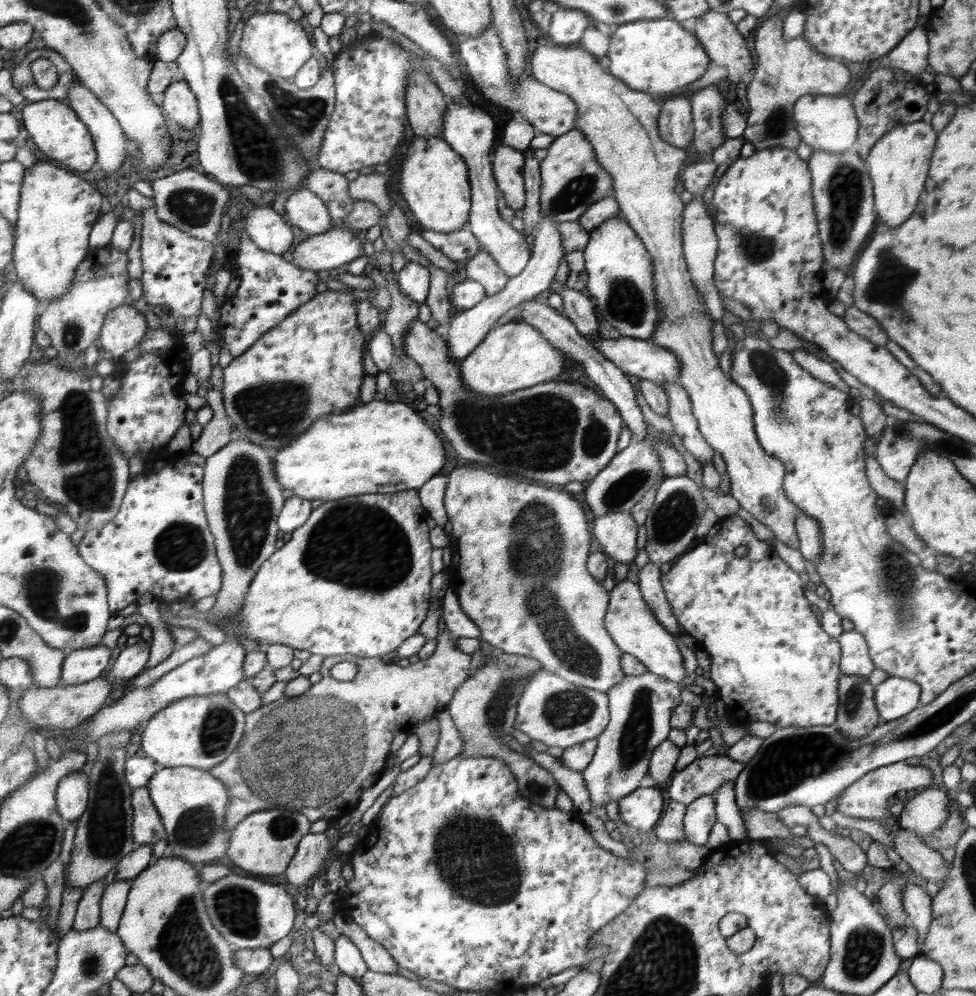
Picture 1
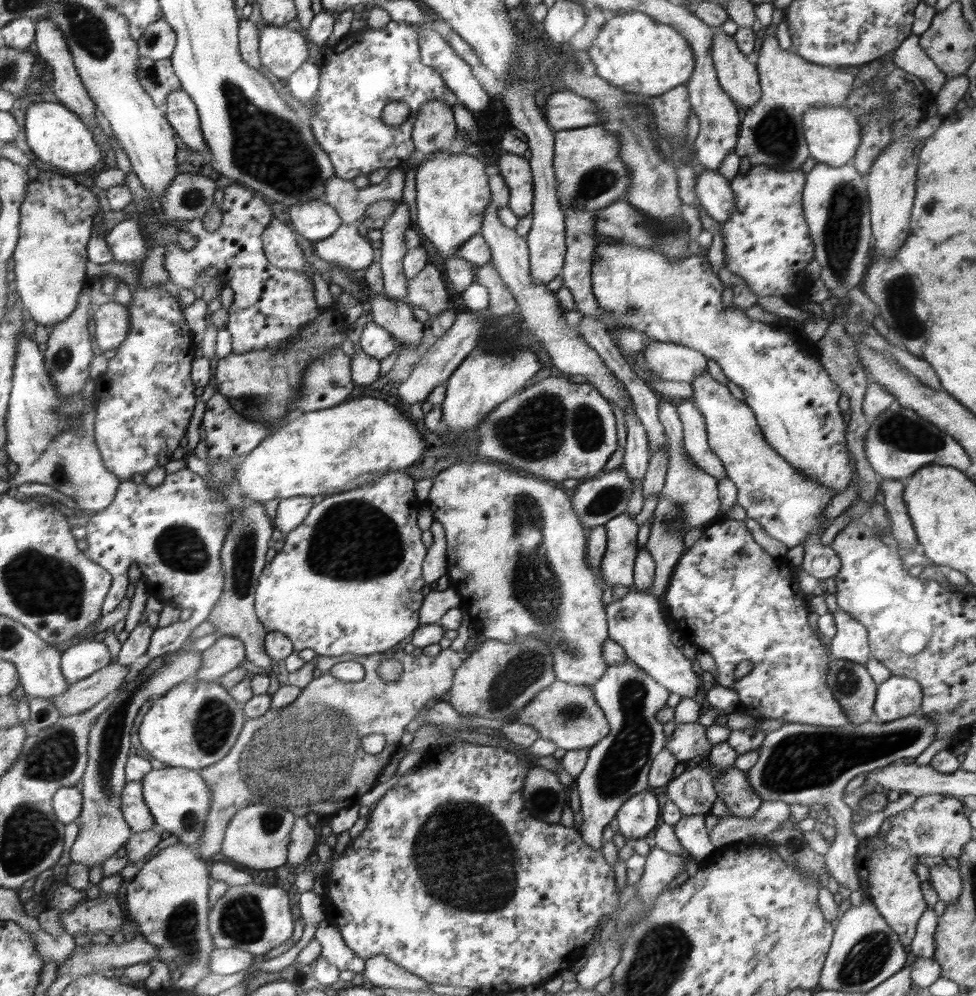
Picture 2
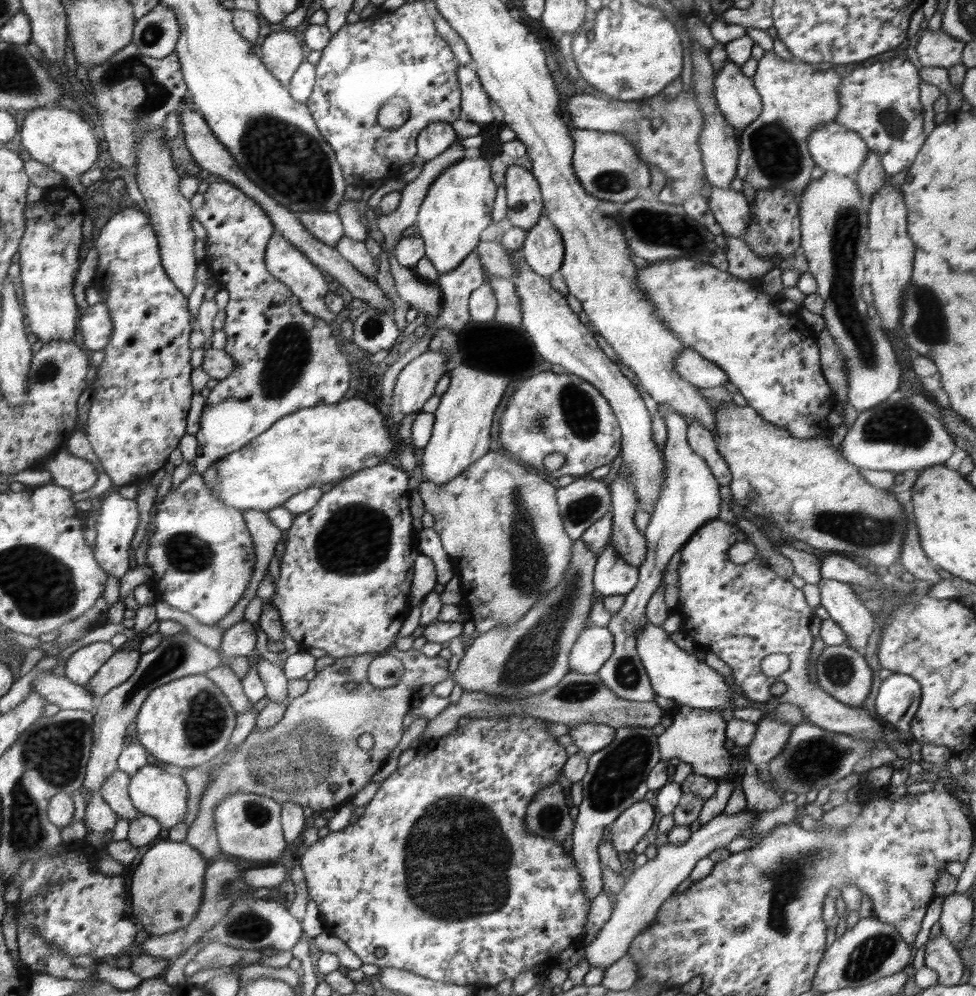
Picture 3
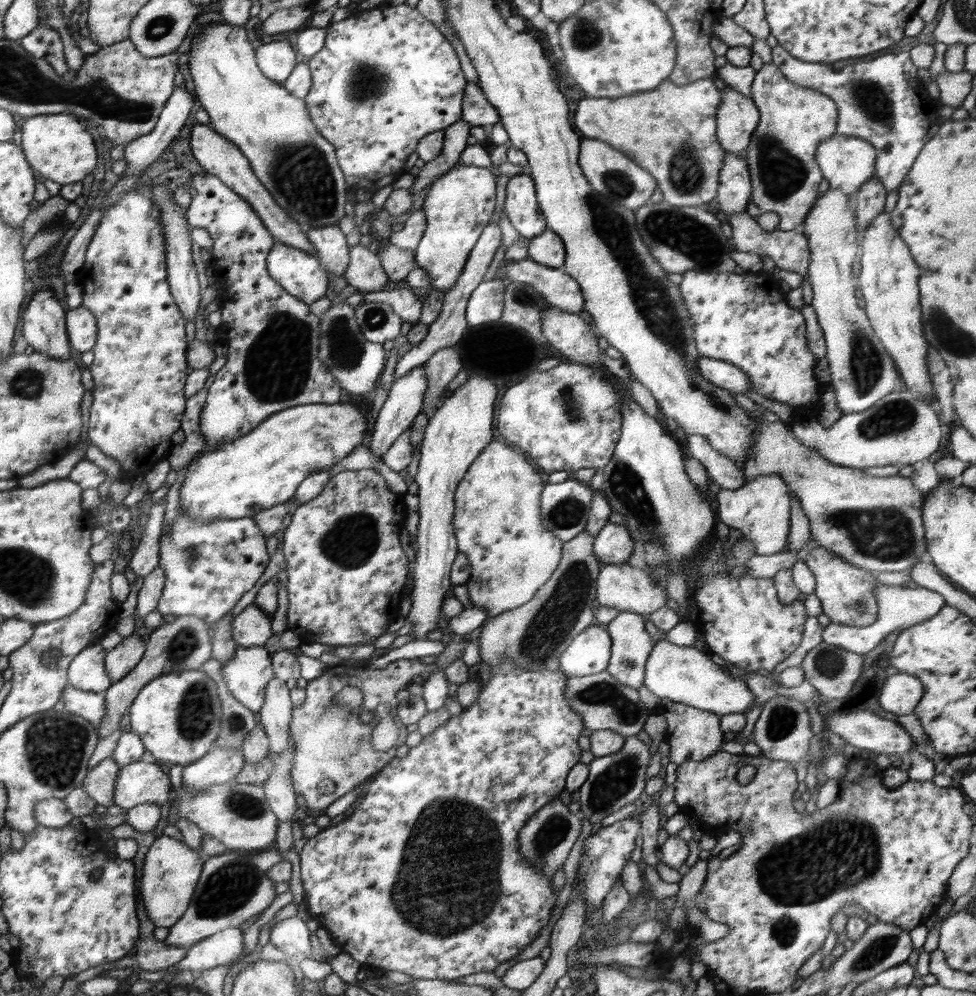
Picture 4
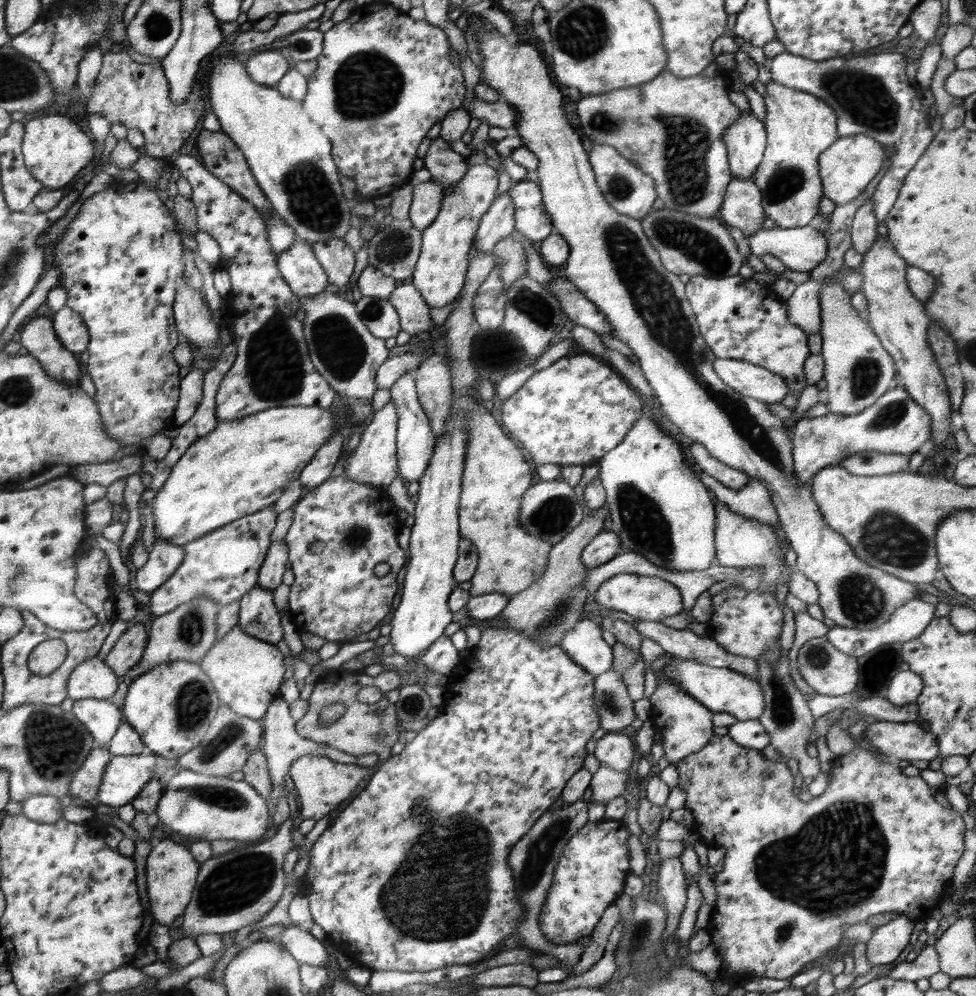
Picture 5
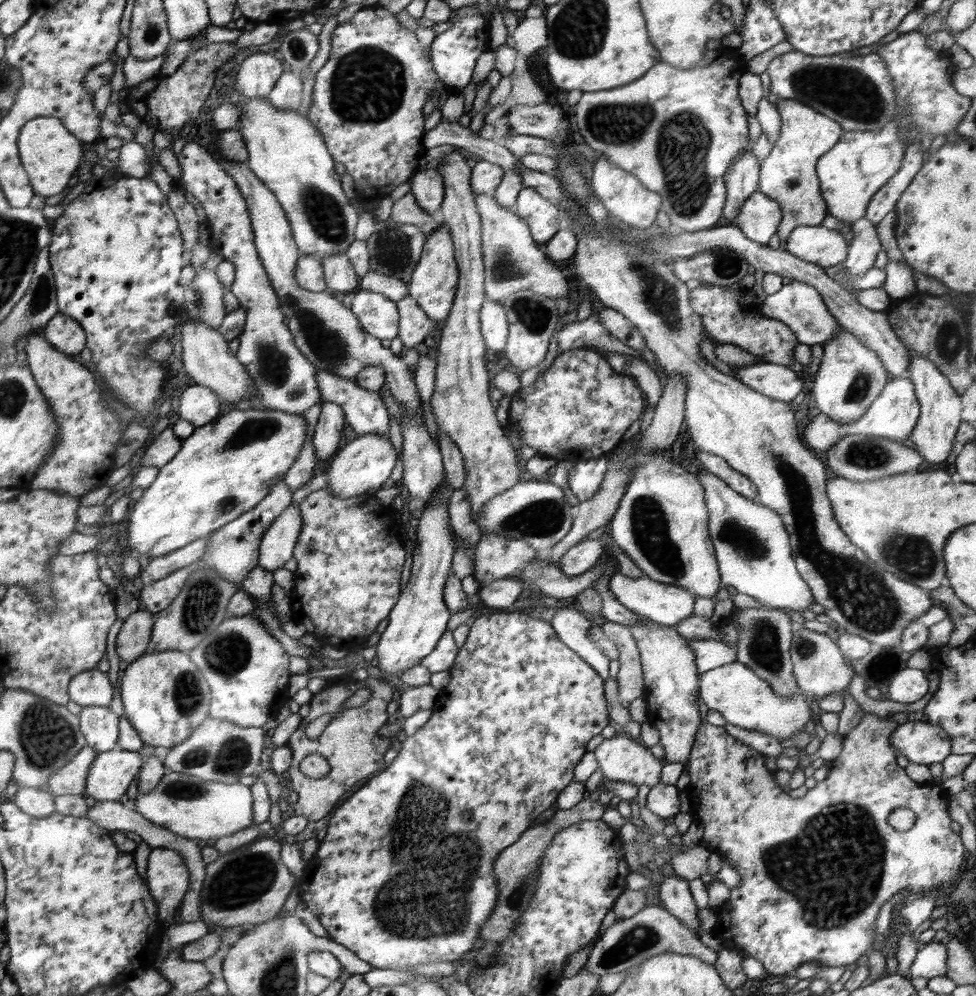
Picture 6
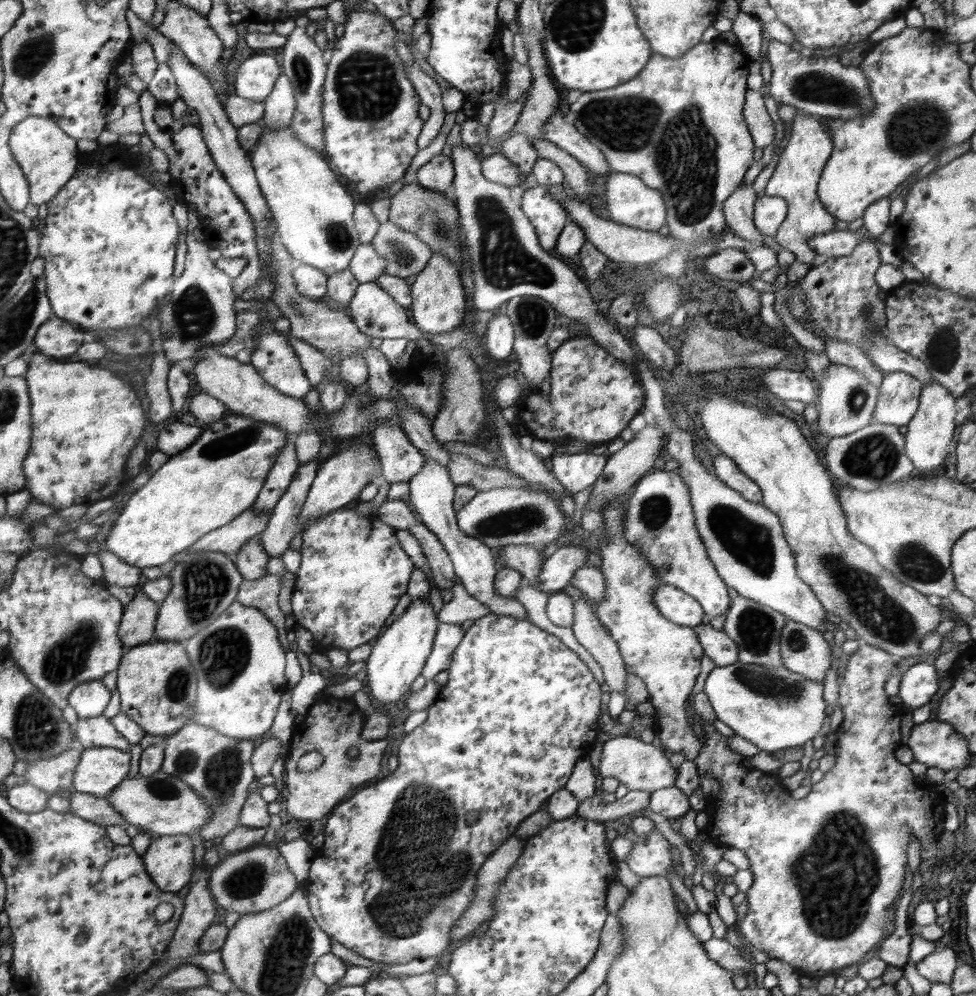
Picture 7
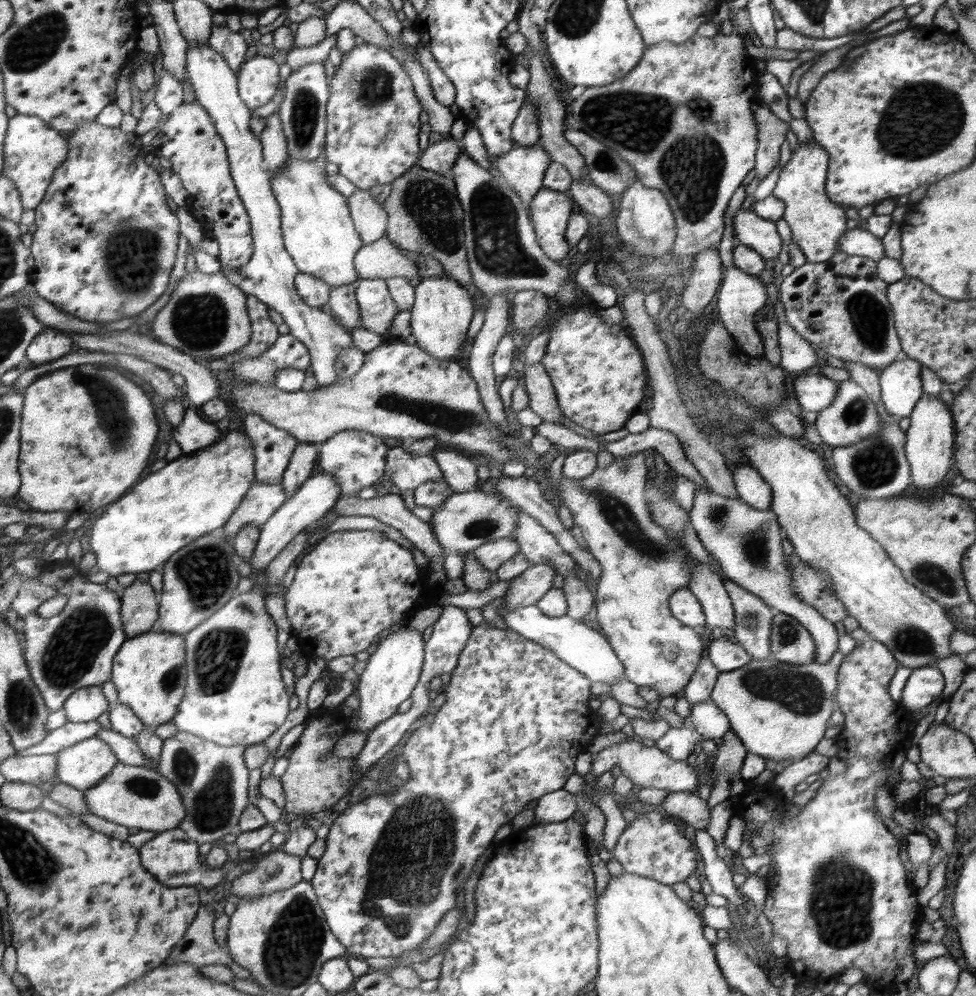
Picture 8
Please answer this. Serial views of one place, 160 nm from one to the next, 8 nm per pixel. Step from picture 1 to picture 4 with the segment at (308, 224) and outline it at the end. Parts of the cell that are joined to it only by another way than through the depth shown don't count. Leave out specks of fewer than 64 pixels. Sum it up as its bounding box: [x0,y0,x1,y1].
[305,225,350,276]

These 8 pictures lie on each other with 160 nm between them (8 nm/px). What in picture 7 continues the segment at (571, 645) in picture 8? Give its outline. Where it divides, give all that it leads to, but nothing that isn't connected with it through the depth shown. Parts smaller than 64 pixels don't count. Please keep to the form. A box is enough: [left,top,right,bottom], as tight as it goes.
[408,457,529,620]

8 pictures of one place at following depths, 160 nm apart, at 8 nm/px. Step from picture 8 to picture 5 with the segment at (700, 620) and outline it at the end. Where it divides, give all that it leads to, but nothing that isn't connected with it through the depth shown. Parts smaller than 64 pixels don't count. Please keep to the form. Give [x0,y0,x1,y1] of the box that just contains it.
[594,573,684,621]

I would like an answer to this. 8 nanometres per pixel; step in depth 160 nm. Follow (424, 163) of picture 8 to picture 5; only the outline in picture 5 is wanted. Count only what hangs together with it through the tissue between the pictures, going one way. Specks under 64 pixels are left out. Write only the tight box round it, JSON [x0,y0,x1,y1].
[408,181,444,230]

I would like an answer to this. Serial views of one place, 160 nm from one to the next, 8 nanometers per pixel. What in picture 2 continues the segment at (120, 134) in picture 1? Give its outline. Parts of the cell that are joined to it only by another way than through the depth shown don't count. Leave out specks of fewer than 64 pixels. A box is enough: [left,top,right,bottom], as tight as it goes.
[35,16,99,129]

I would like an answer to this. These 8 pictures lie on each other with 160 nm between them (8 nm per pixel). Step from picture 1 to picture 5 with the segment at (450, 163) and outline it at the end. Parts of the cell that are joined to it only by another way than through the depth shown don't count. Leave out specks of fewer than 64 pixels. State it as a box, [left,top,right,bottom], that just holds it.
[412,164,498,308]

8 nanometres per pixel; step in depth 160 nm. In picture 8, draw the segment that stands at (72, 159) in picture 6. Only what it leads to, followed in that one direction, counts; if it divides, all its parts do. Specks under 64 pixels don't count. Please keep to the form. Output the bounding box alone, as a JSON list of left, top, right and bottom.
[3,114,69,210]

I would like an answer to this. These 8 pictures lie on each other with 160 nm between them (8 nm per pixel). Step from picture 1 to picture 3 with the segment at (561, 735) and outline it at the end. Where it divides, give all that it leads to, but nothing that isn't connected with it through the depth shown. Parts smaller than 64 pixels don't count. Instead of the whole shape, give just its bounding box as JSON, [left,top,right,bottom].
[567,722,617,755]

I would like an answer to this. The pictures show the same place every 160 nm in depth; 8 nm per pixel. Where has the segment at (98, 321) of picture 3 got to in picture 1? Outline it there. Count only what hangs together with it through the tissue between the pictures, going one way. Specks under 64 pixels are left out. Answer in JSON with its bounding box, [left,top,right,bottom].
[99,304,146,362]

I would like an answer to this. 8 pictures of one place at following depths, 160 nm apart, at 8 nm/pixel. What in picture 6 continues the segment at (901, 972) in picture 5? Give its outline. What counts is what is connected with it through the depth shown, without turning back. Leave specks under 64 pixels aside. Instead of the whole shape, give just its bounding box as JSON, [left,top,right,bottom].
[909,941,947,978]

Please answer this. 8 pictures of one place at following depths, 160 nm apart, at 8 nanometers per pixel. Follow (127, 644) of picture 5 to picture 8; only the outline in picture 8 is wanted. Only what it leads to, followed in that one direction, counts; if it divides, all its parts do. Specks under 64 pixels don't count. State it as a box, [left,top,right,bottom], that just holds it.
[120,580,159,638]

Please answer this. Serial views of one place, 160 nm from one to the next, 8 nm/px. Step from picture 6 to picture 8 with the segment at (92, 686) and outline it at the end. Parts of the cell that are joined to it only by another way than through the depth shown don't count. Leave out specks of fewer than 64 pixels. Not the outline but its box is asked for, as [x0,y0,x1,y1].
[63,686,108,722]

